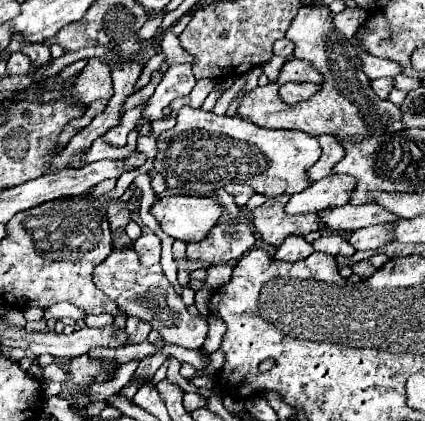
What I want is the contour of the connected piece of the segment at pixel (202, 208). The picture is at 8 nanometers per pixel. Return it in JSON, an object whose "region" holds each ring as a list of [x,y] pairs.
{"region":[[[162,196],[150,208],[160,228],[182,242],[200,242],[218,222],[222,206],[204,196]]]}

